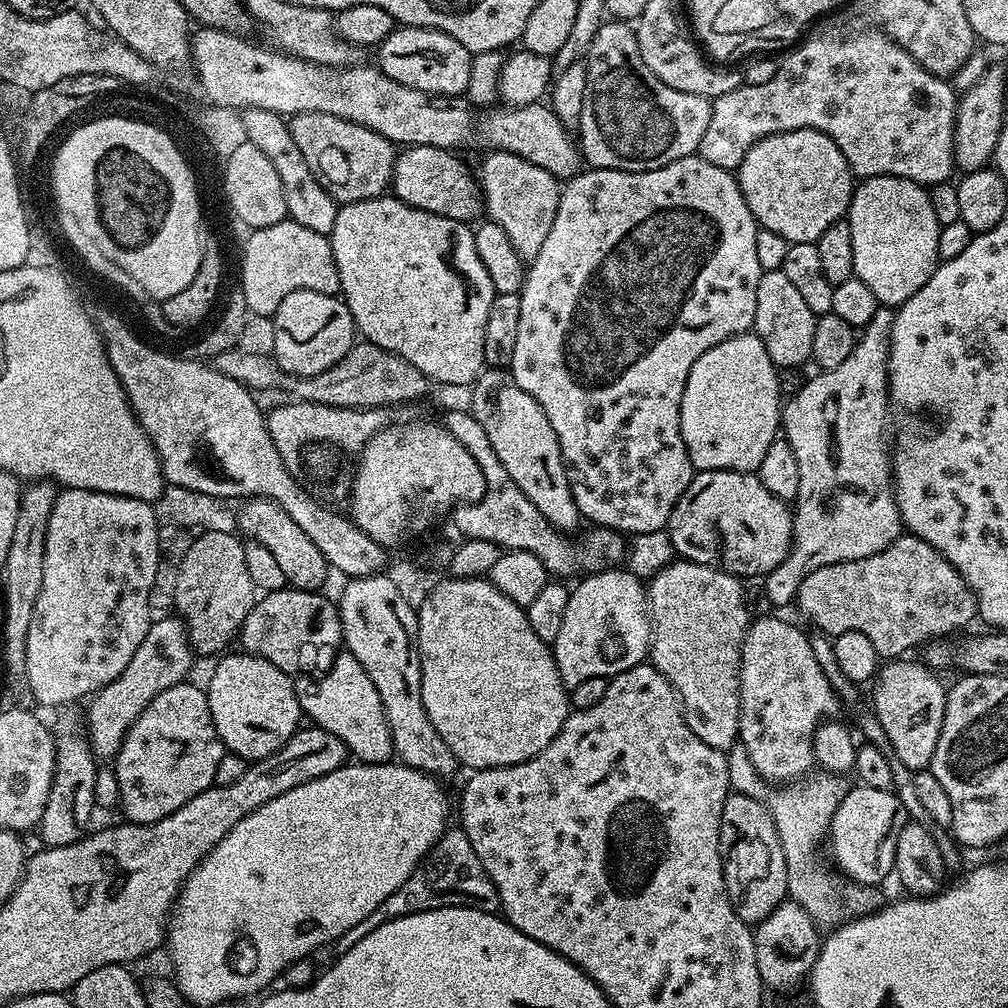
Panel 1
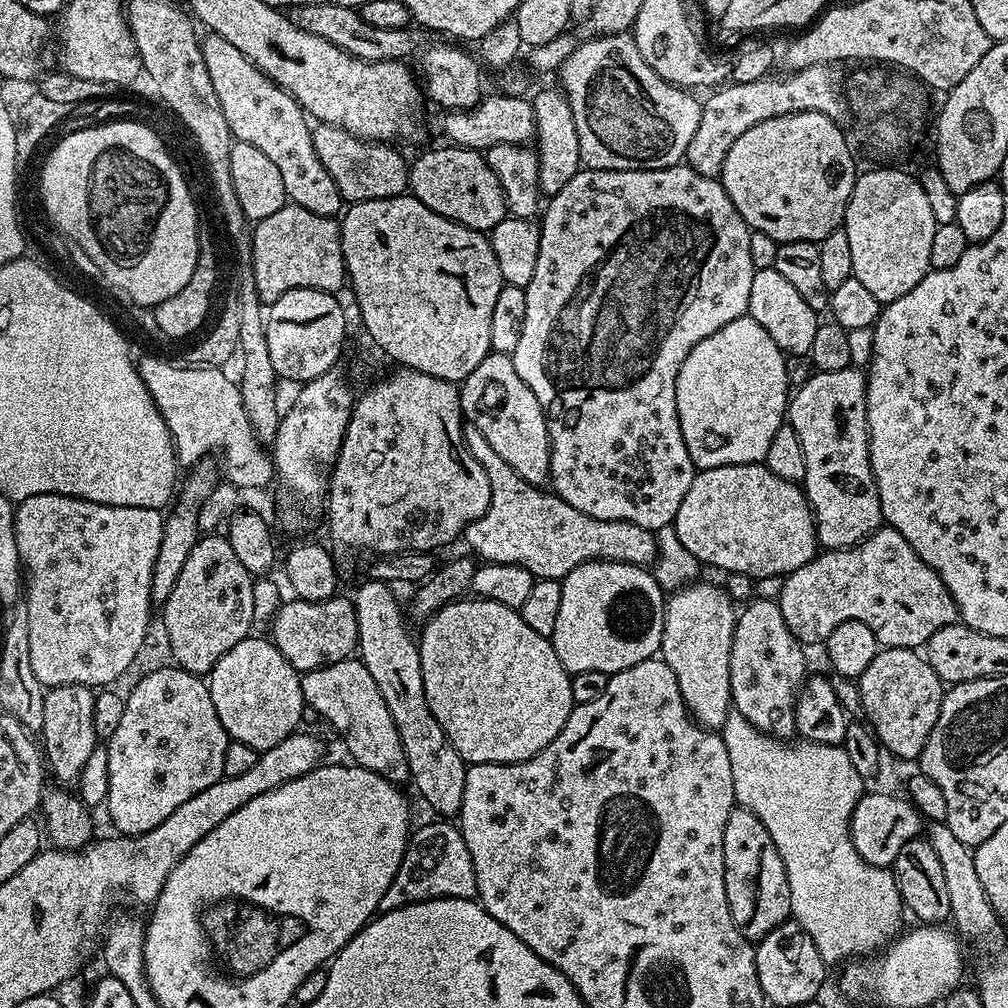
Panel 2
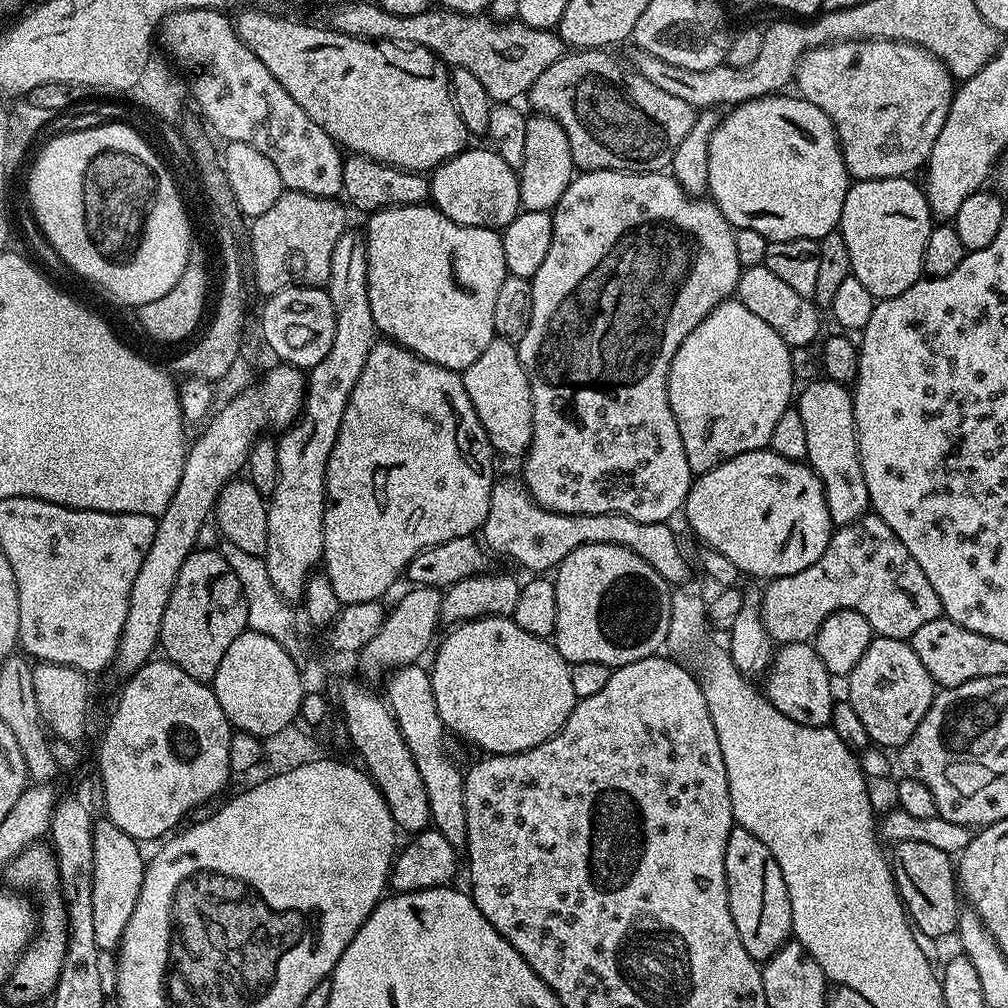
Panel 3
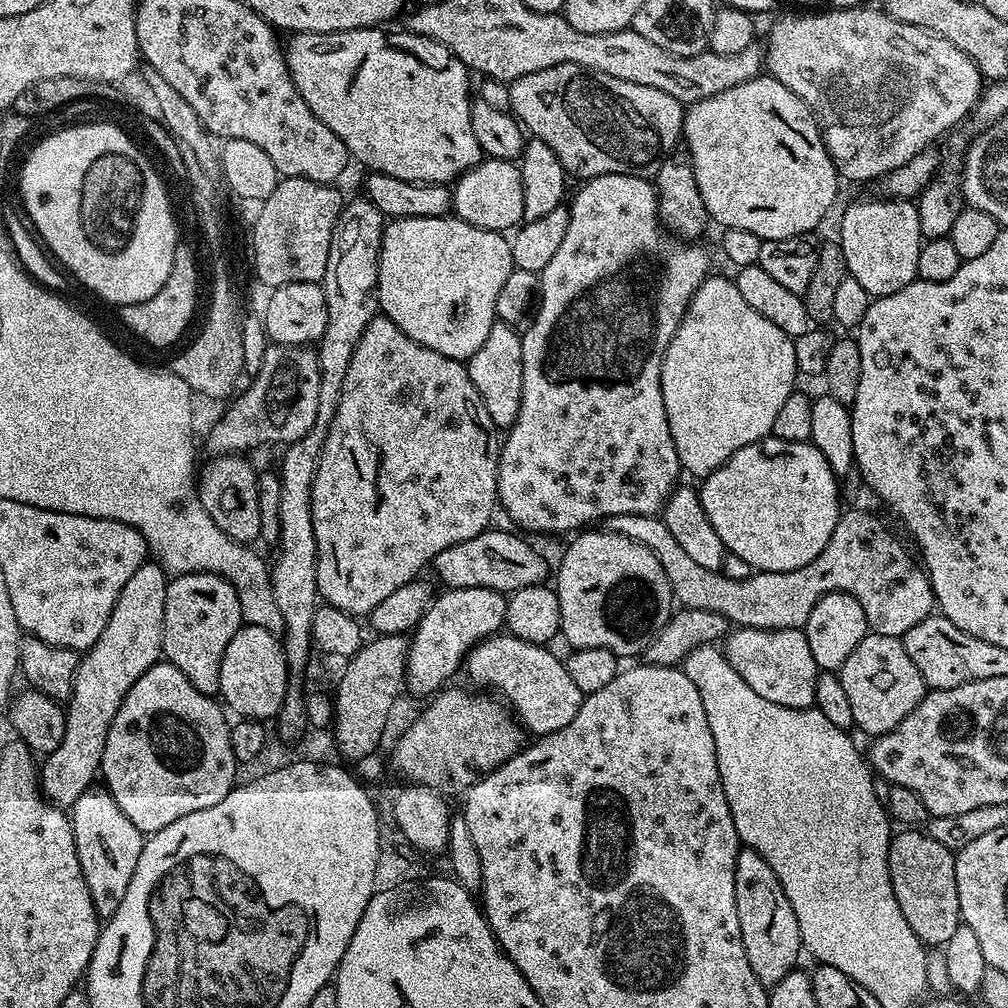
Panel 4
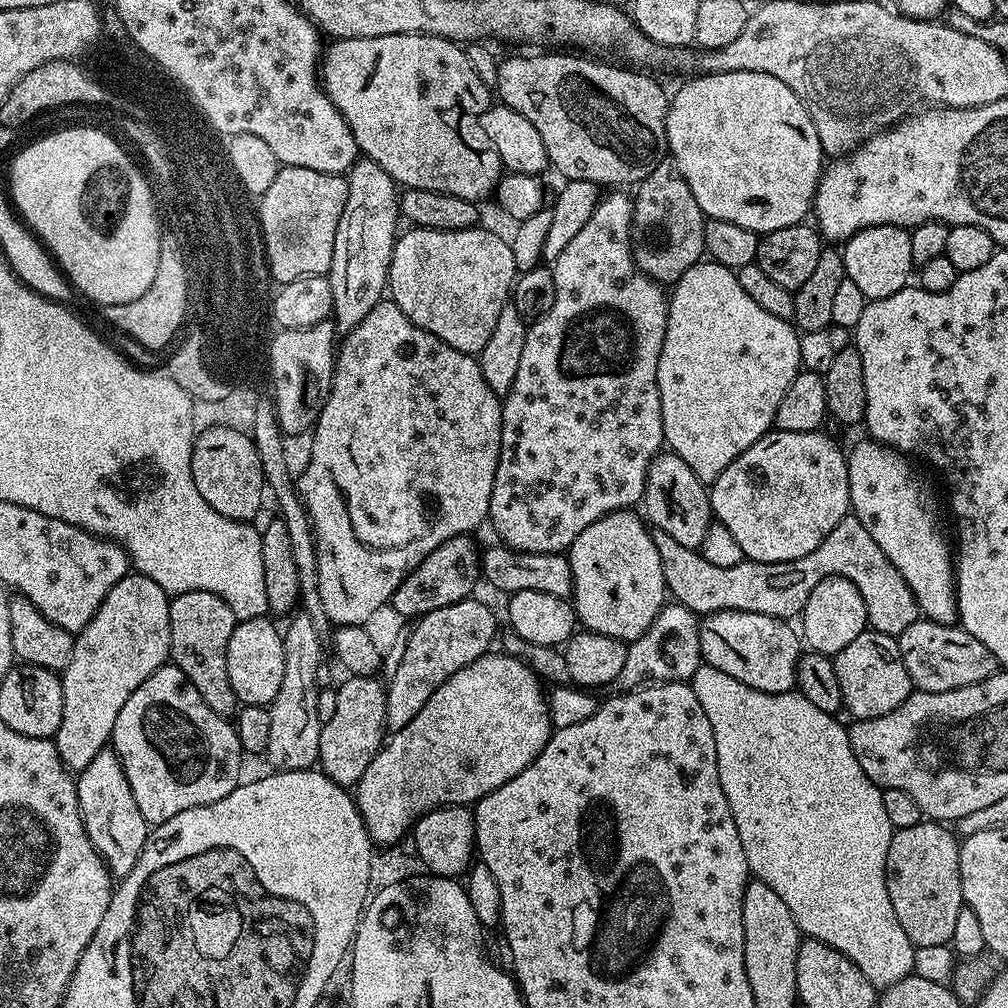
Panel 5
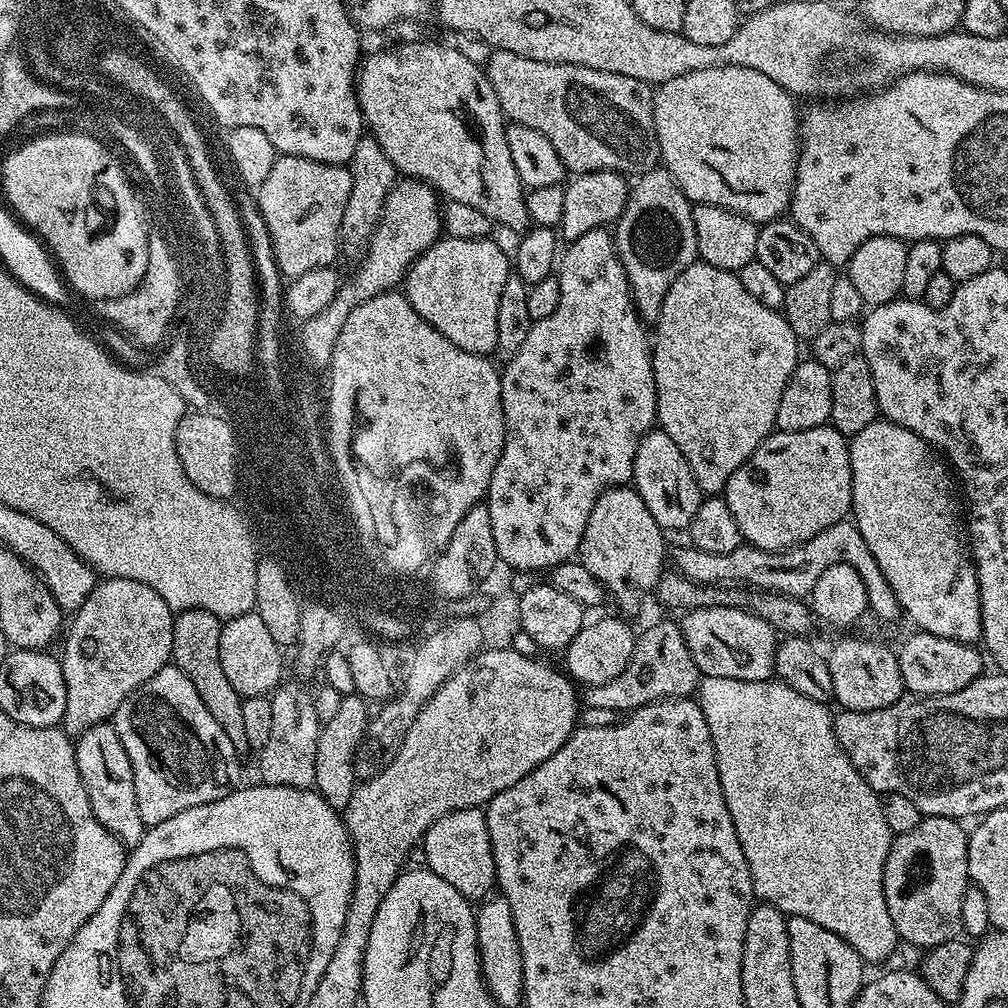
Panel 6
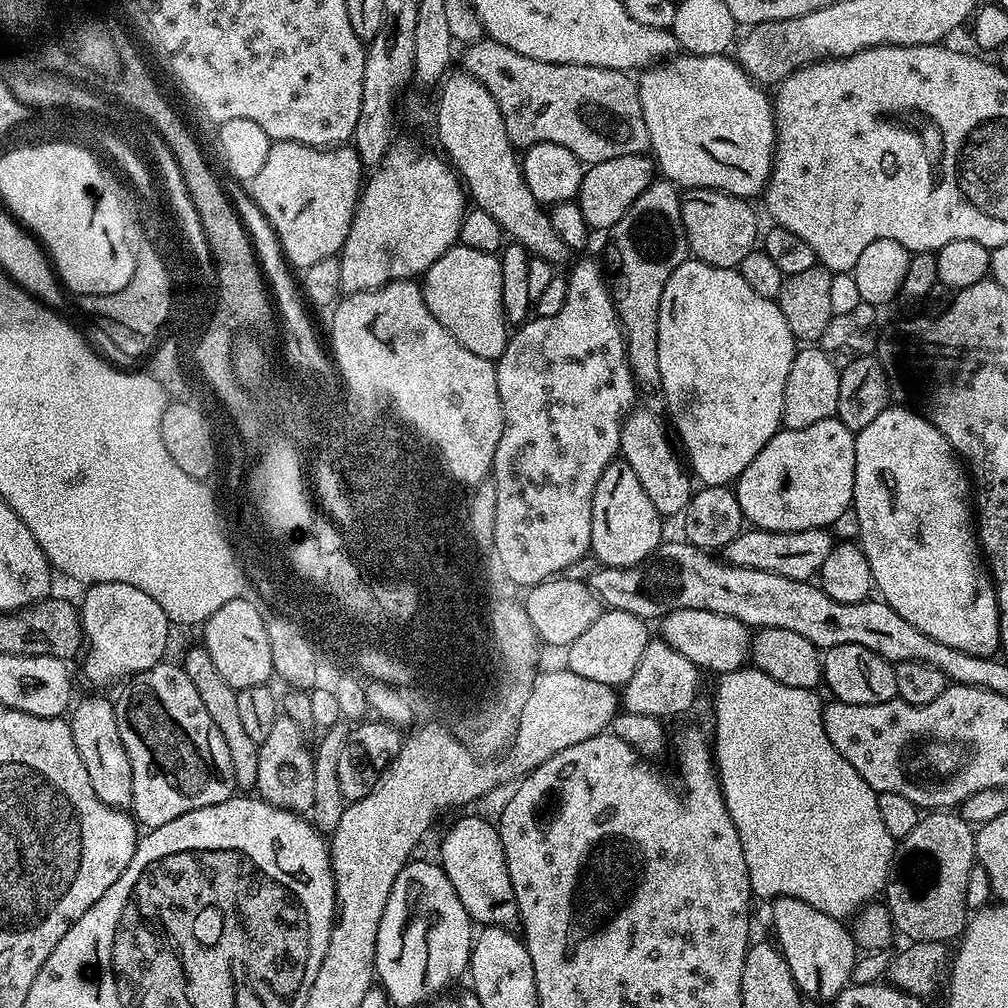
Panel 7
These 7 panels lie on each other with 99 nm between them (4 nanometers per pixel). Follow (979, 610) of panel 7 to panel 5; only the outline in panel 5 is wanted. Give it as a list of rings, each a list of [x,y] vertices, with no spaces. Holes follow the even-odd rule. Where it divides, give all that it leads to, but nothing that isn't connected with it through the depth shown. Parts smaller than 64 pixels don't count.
[[[864,438],[861,444],[856,444],[846,456],[848,462],[848,485],[850,486],[850,512],[866,526],[870,538],[878,542],[882,554],[894,562],[898,574],[906,578],[910,590],[920,607],[923,619],[933,620],[939,624],[956,624],[956,570],[954,567],[954,552],[950,540],[944,537],[940,529],[940,516],[936,513],[936,500],[932,492],[916,477],[907,455],[897,452],[895,448],[885,448],[879,442]]]

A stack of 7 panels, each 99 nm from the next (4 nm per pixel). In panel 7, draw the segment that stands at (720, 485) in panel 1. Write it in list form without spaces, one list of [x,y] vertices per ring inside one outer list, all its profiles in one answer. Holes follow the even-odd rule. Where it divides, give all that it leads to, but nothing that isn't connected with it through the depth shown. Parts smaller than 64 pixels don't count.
[[[835,418],[814,422],[802,430],[784,428],[776,432],[762,450],[742,470],[734,482],[734,491],[744,515],[751,527],[761,528],[767,532],[797,532],[811,528],[828,528],[835,520],[844,516],[844,511],[852,508],[854,494],[854,466],[856,465],[856,438],[853,432],[840,420]]]

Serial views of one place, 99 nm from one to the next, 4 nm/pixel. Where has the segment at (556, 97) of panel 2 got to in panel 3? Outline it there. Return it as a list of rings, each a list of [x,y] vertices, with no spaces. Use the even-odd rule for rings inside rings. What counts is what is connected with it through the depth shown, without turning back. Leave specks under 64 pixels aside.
[[[529,115],[526,119],[526,147],[518,157],[521,209],[525,212],[552,212],[562,194],[566,194],[566,186],[570,186],[575,168],[566,130],[562,130],[562,126],[558,126],[558,122],[549,116]]]

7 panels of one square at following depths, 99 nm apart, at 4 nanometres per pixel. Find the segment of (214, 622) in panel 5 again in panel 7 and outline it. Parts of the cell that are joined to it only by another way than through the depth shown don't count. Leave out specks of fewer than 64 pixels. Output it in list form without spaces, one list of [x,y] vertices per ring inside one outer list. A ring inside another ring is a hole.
[[[204,646],[189,647],[182,657],[182,666],[186,670],[186,678],[194,682],[194,690],[198,690],[198,698],[202,698],[202,706],[210,710],[210,718],[214,721],[214,726],[222,730],[222,739],[226,741],[226,746],[230,750],[230,764],[234,766],[237,789],[255,789],[258,782],[260,745],[254,742],[254,738],[250,738],[250,733],[242,722],[242,714],[238,711],[238,690],[230,686],[226,678],[222,678],[222,673],[219,672],[216,663]]]

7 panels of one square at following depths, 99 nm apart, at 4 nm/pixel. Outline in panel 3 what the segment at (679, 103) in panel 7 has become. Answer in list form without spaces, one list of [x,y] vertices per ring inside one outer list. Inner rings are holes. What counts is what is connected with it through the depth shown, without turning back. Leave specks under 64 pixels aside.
[[[777,94],[737,104],[710,138],[710,182],[707,195],[732,227],[755,230],[773,240],[819,240],[837,231],[850,177],[840,152],[840,140],[830,118],[799,94]]]

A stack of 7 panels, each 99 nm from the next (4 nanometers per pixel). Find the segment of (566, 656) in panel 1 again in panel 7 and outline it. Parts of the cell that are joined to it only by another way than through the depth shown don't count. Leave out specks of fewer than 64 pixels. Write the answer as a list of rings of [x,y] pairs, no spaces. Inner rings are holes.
[[[617,458],[602,470],[598,486],[594,486],[590,518],[591,555],[600,559],[605,568],[635,568],[643,565],[662,543],[660,535],[665,522],[659,510],[642,490],[638,477],[627,462]]]

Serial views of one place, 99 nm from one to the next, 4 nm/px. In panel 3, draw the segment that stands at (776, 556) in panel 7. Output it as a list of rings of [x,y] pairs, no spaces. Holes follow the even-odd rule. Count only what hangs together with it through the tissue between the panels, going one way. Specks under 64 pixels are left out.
[[[504,476],[495,481],[490,494],[490,510],[484,519],[482,544],[489,553],[509,556],[521,564],[528,574],[548,574],[578,546],[613,544],[628,548],[642,562],[650,562],[670,586],[684,586],[688,580],[688,560],[680,549],[680,540],[671,523],[634,522],[622,514],[562,514],[541,508],[528,492],[523,479]],[[865,514],[859,516],[854,522],[839,525],[839,527],[833,531],[830,542],[822,554],[822,558],[818,558],[818,562],[814,562],[814,566],[806,566],[806,570],[798,570],[798,574],[786,574],[776,580],[769,580],[765,588],[768,589],[764,592],[764,601],[759,601],[758,604],[760,617],[764,623],[764,629],[768,632],[769,636],[772,637],[773,641],[780,646],[785,644],[806,644],[815,641],[822,622],[826,622],[826,618],[838,610],[854,610],[858,614],[862,614],[862,618],[866,618],[866,622],[870,622],[872,631],[876,636],[885,636],[886,638],[907,641],[911,641],[914,630],[926,626],[926,622],[934,622],[935,620],[941,619],[942,616],[942,609],[938,602],[938,594],[934,594],[934,586],[930,586],[930,578],[926,578],[926,574],[922,574],[922,566],[918,566],[918,562],[914,562],[910,550],[906,550],[906,546],[902,546],[902,538],[898,538],[898,534],[894,534],[894,530],[890,526],[886,526],[886,522],[882,522],[882,518],[875,514]]]

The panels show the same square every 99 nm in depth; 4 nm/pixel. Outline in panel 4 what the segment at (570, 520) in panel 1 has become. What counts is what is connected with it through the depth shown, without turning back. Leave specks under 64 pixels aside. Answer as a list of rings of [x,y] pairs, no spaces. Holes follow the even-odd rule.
[[[502,323],[490,326],[490,334],[486,334],[486,342],[474,350],[474,354],[466,362],[470,382],[474,382],[474,390],[478,390],[478,398],[482,398],[482,406],[486,406],[486,414],[490,414],[490,422],[498,430],[507,430],[518,418],[518,406],[522,406],[522,336],[515,328]]]

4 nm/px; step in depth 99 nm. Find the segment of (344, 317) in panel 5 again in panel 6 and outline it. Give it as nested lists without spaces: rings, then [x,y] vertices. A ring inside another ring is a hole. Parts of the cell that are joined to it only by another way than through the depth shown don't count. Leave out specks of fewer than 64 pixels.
[[[366,134],[358,142],[352,159],[348,161],[348,173],[352,175],[352,189],[350,202],[346,202],[346,211],[342,214],[340,227],[340,252],[351,262],[359,262],[368,249],[370,238],[380,224],[380,215],[384,209],[386,198],[390,194],[393,184],[397,183],[398,173],[396,167],[386,158],[386,150],[378,146],[371,134]]]

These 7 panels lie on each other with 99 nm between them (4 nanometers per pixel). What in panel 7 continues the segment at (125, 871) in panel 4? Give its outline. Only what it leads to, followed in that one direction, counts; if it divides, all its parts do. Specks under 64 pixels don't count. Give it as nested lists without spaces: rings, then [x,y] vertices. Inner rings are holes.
[[[104,696],[77,699],[70,712],[70,723],[74,746],[78,746],[78,754],[82,754],[82,766],[86,766],[86,774],[90,774],[90,786],[94,786],[94,792],[98,798],[102,798],[102,802],[112,808],[127,809],[134,794],[134,774],[130,770],[130,754],[126,754],[126,746],[122,746],[122,734],[118,734],[115,703]]]

